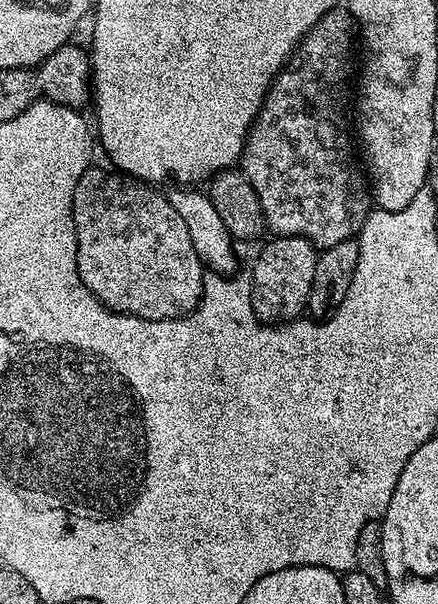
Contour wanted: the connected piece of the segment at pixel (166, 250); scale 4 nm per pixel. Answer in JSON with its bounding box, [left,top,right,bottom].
[72,165,206,319]

